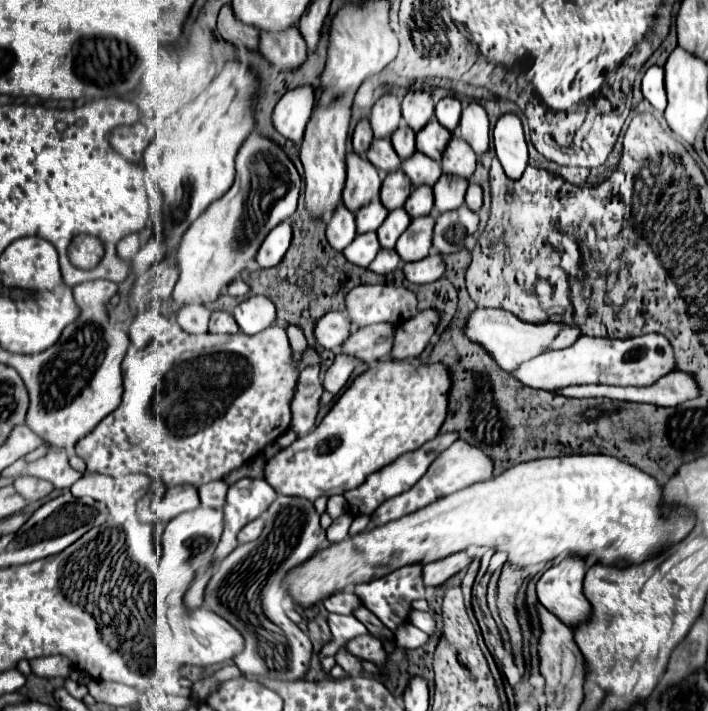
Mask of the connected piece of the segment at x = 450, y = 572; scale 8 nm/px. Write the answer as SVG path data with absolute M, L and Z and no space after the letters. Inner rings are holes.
M456 552L456 554L450 554L446 558L424 564L424 584L426 584L426 588L436 588L436 586L444 584L450 576L454 576L456 572L460 572L468 564L470 564L470 558L468 558L466 552Z

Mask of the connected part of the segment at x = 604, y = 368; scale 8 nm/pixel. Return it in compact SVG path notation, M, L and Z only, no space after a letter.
M646 334L628 340L586 338L580 336L564 350L542 352L536 358L520 364L510 372L520 384L528 388L554 390L570 384L612 384L612 386L646 386L654 384L660 376L674 370L674 352L662 334Z

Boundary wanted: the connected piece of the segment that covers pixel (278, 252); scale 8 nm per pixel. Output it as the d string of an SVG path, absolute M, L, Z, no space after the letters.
M282 222L278 224L264 240L262 248L258 250L258 256L256 256L256 262L260 268L272 268L272 266L278 266L282 256L288 252L290 248L290 240L292 240L292 228L290 228L290 222Z

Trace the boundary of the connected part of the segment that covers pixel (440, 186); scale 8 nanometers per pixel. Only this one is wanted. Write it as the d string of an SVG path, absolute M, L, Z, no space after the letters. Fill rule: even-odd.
M440 176L438 184L434 184L434 212L450 212L464 204L464 192L468 188L468 180L458 180L458 176Z

